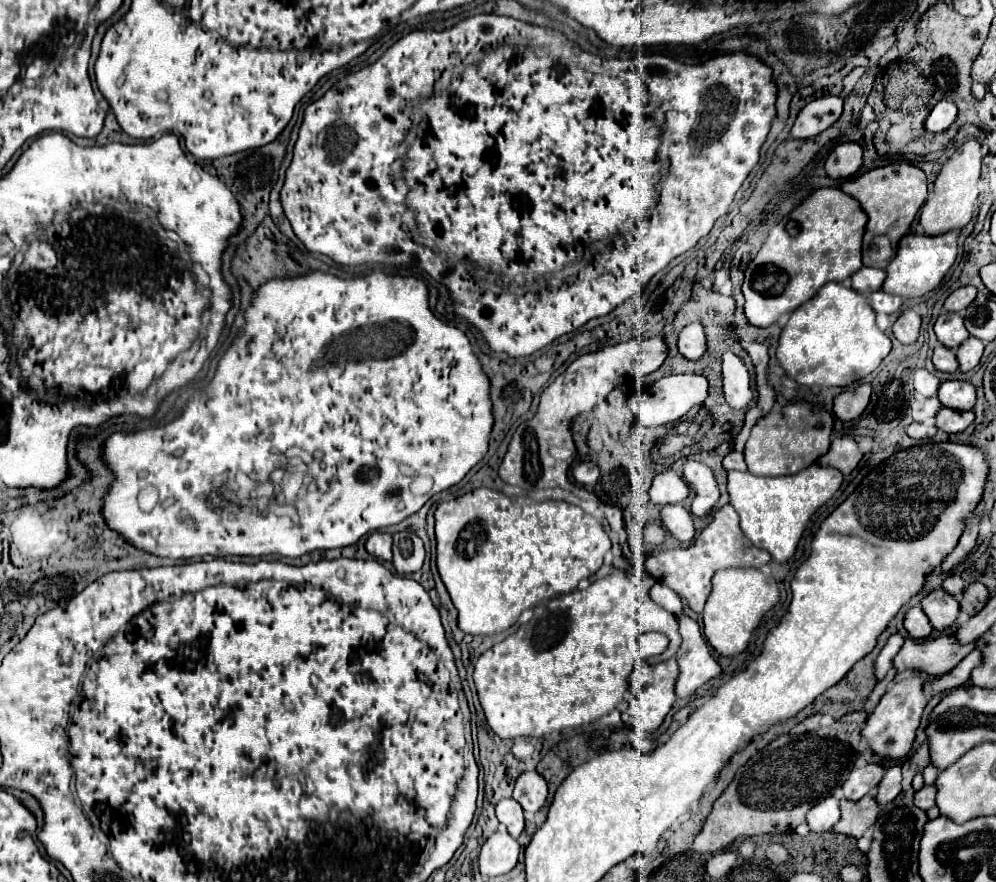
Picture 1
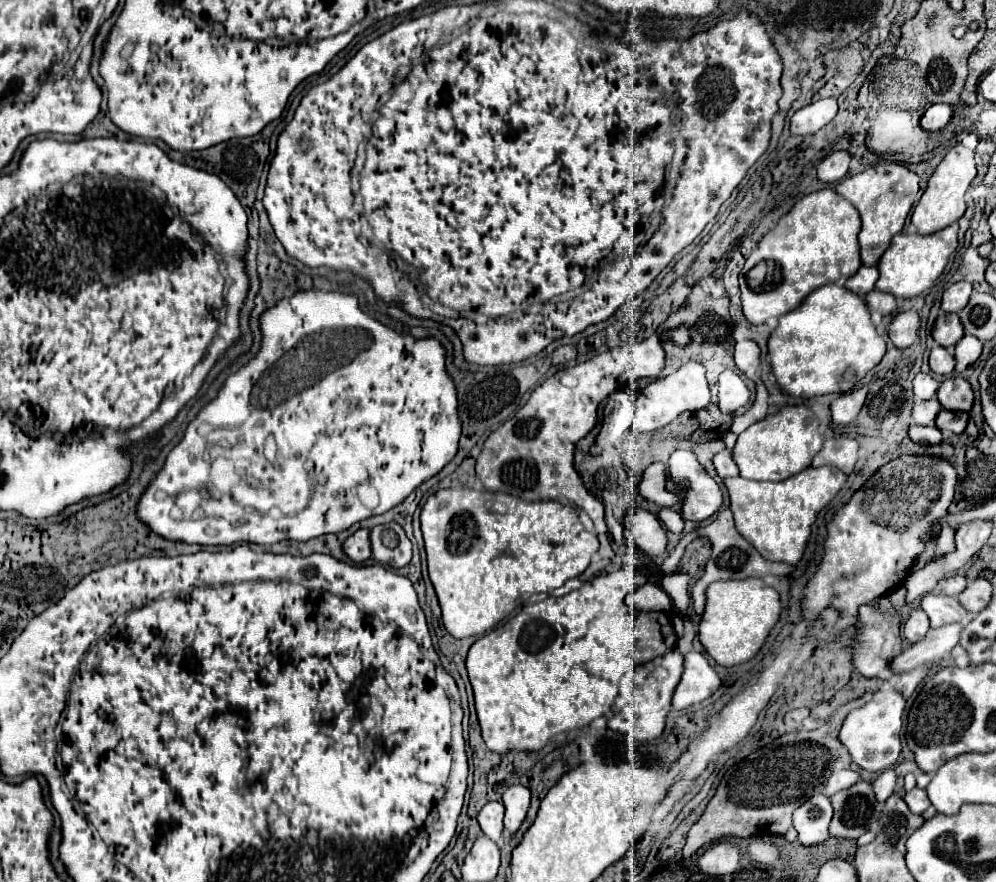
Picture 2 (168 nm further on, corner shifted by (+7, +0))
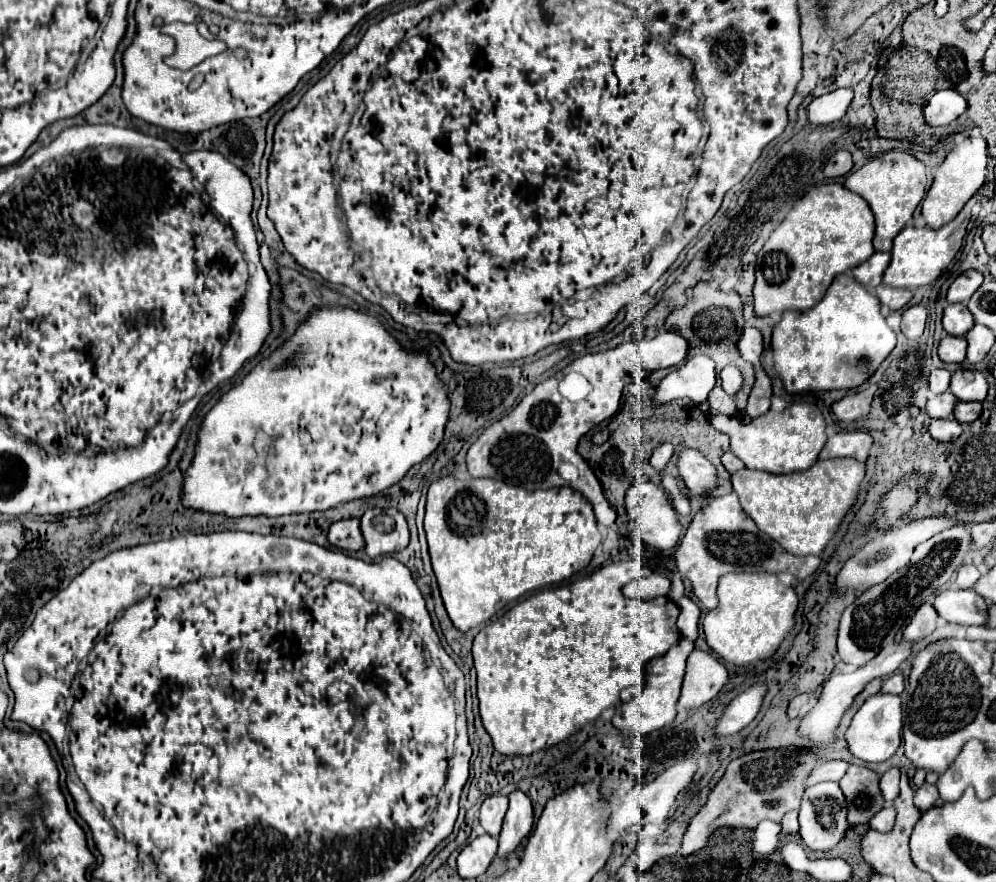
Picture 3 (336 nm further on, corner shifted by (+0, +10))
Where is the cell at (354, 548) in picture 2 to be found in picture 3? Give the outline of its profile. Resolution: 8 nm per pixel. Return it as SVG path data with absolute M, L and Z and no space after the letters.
M342 519L342 521L336 521L328 529L328 535L326 537L328 537L330 545L334 545L338 549L344 549L344 551L360 551L364 547L358 519Z

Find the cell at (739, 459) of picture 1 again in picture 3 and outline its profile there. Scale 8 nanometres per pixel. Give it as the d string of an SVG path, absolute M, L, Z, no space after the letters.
M726 451L726 453L722 455L722 465L726 467L728 473L736 473L736 471L744 469L744 463L742 463L734 453L730 453L730 451Z

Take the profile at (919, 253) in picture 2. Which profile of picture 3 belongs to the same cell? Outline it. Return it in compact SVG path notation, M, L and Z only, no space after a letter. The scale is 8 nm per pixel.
M970 207L962 209L954 221L940 229L930 229L930 227L904 227L896 237L894 237L894 247L892 247L892 261L888 269L884 271L882 283L890 287L902 287L902 289L918 289L922 285L928 285L940 277L940 273L950 265L954 255L962 247L962 239L966 235L966 225L970 219Z

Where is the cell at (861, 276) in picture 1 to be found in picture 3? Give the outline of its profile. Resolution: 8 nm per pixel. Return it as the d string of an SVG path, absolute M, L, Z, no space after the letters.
M874 253L868 261L852 269L852 275L864 287L876 287L882 281L882 275L890 263L890 253Z

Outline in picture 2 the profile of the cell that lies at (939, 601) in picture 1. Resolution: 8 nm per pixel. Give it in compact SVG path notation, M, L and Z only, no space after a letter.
M927 593L921 597L921 609L927 613L931 627L941 627L967 619L967 611L961 607L957 597L947 597L939 593Z

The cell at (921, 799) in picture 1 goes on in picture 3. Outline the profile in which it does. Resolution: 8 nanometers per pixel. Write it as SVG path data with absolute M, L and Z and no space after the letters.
M924 783L920 789L916 789L914 805L916 805L920 811L928 811L930 807L934 807L936 801L938 801L938 789L936 789L934 785Z

